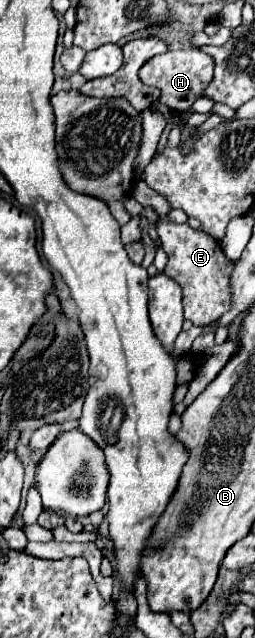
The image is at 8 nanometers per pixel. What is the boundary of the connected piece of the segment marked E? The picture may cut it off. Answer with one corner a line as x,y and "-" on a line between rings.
160,217
156,223
156,231
158,241
168,255
168,265
164,273
182,287
184,319
202,327
222,317
230,307
230,275
234,269
234,261
226,259
216,239
192,229
188,223
178,225
168,221
166,217

